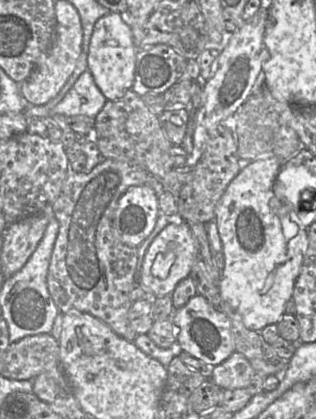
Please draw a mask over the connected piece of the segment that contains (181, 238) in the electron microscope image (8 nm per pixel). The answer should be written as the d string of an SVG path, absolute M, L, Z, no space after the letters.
M176 219L170 222L150 244L142 265L141 281L156 297L172 295L178 283L190 276L197 259L197 246L190 225Z

